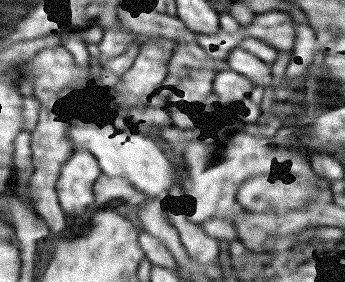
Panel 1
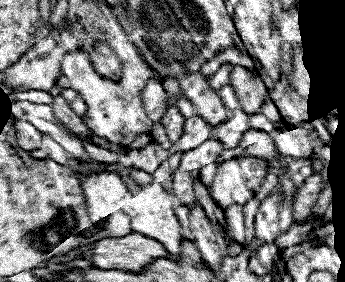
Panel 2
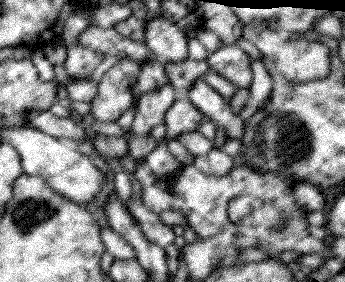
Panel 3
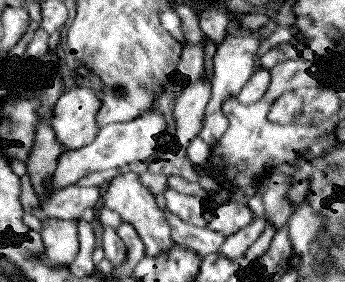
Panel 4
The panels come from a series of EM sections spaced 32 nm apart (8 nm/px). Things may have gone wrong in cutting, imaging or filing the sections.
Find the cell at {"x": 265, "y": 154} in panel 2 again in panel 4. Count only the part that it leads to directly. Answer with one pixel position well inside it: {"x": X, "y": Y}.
{"x": 203, "y": 240}

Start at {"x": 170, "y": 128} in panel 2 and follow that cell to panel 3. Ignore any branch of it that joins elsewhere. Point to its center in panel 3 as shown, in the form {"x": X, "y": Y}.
{"x": 194, "y": 142}

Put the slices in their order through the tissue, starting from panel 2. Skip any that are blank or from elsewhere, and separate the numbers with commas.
2, 3, 1, 4

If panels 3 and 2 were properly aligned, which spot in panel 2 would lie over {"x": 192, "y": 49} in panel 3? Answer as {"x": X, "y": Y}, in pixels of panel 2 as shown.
{"x": 258, "y": 127}

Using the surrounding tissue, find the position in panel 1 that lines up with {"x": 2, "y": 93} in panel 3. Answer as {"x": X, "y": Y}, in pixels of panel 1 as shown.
{"x": 42, "y": 80}

